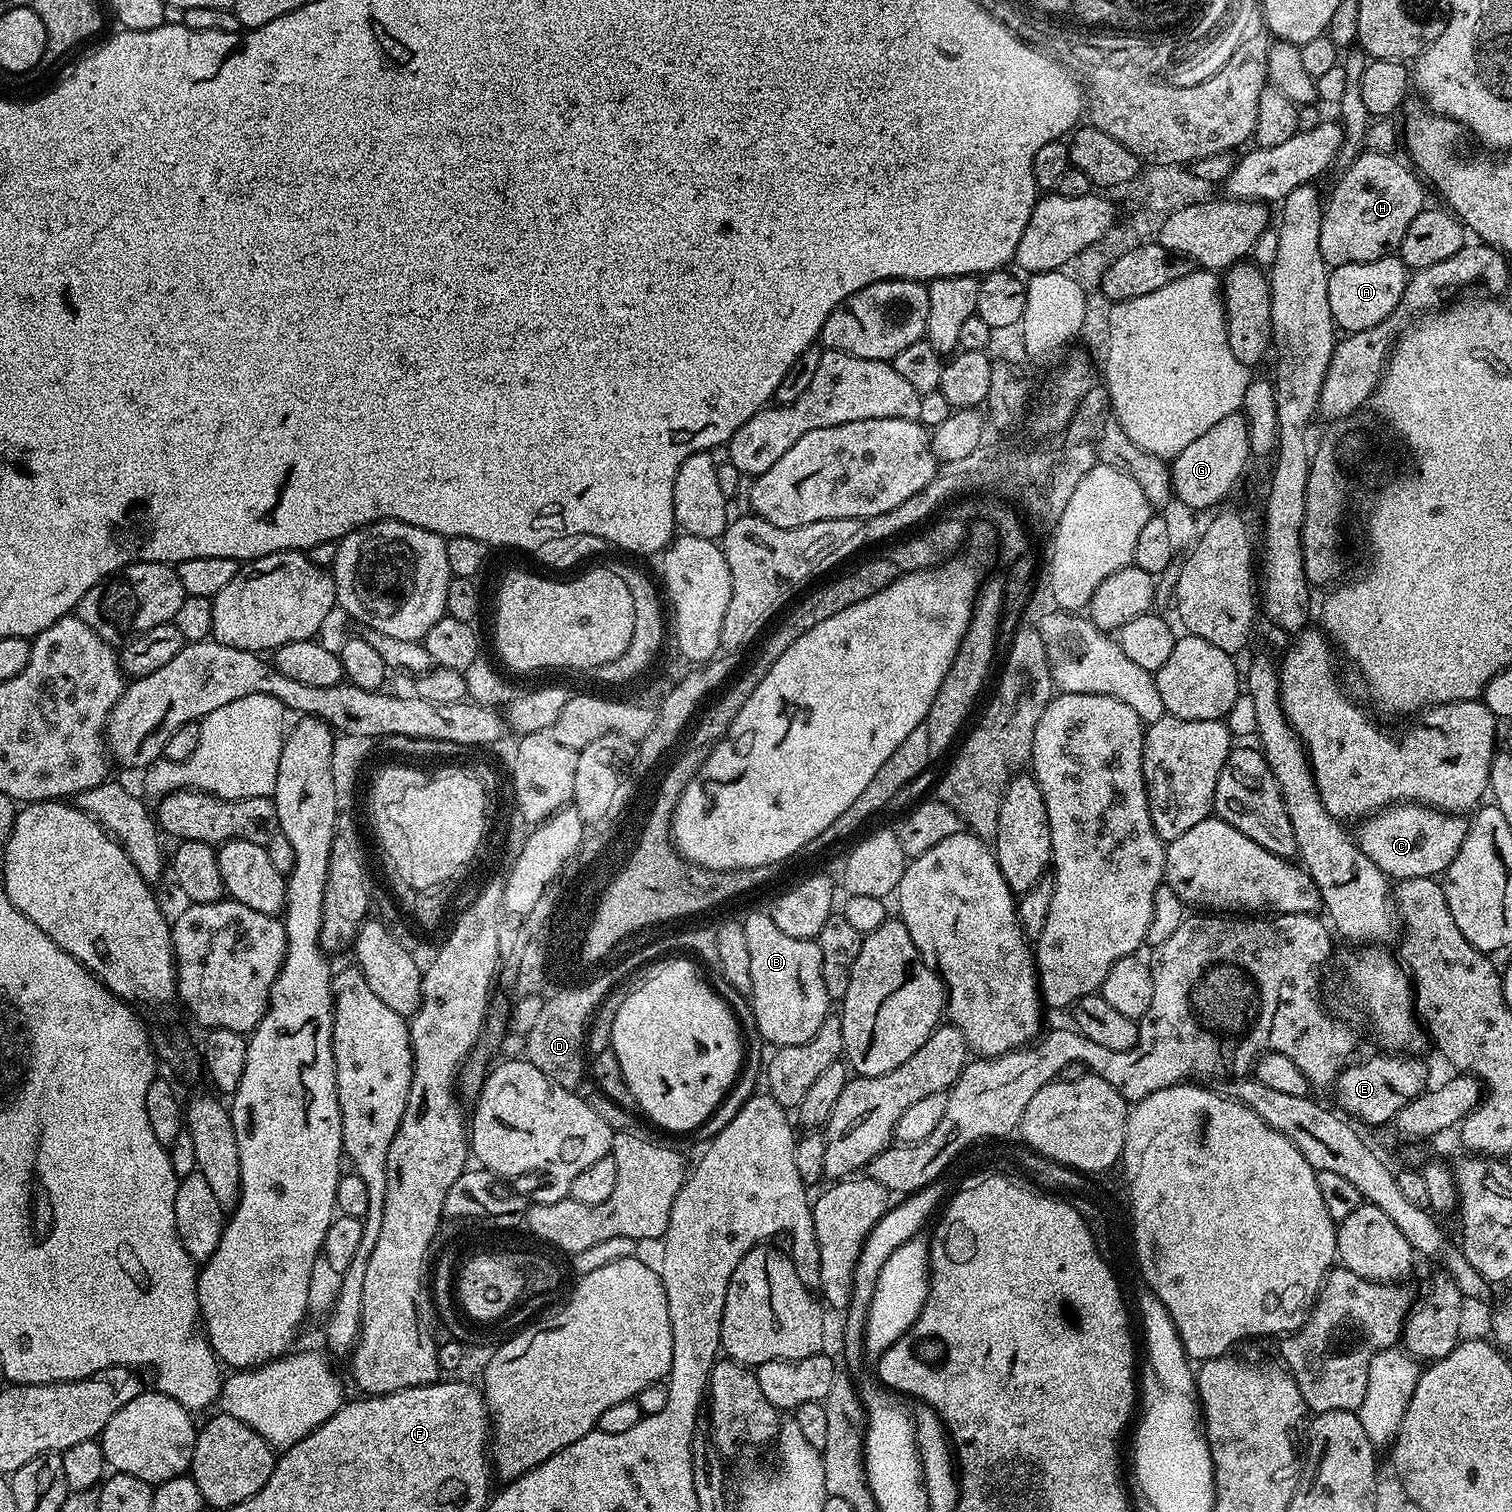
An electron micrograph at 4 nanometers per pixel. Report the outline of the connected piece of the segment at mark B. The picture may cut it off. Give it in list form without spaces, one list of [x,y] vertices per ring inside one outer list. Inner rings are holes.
[[[767,911],[752,912],[743,917],[746,930],[746,946],[750,949],[750,1003],[758,1022],[761,1041],[781,1044],[781,1049],[792,1050],[795,1044],[815,1041],[818,1026],[830,1015],[830,1001],[826,994],[826,982],[822,982],[822,954],[815,939],[792,938],[778,930]]]

